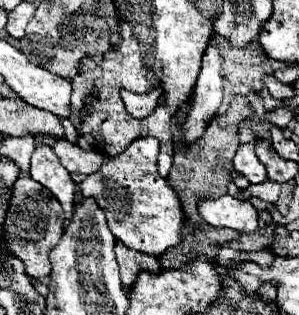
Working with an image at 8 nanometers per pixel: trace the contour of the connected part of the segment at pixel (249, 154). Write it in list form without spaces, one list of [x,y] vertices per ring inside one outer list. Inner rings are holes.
[[[253,141],[239,145],[239,149],[235,153],[235,159],[233,159],[233,167],[235,167],[237,173],[245,175],[251,183],[261,183],[261,181],[267,179],[265,167],[253,151]]]

